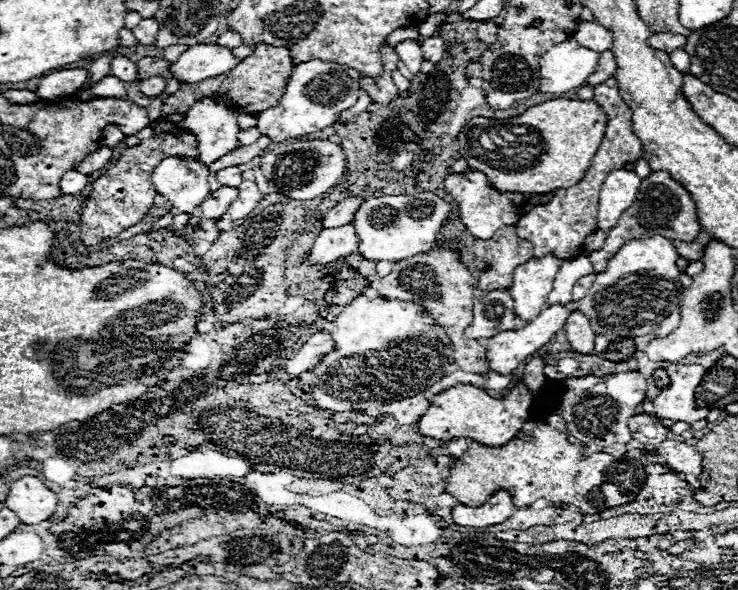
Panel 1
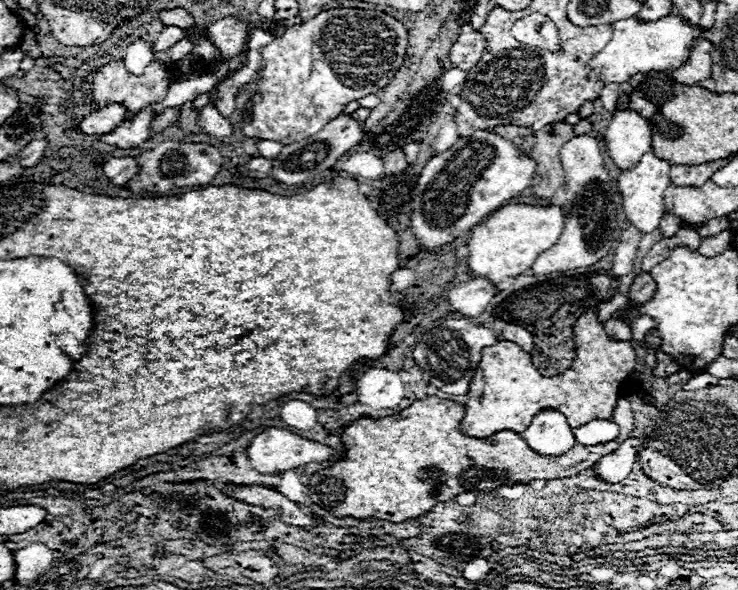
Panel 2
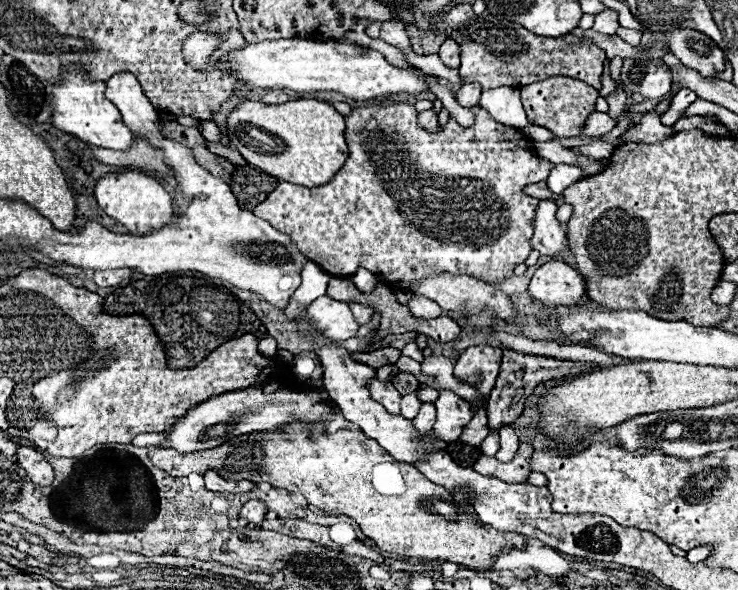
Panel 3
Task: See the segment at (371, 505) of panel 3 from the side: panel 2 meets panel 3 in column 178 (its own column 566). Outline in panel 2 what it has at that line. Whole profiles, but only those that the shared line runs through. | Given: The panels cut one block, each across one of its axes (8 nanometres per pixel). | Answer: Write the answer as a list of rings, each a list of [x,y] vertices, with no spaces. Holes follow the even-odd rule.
[[[428,396],[424,400],[416,400],[406,410],[388,418],[380,420],[360,418],[342,434],[342,440],[348,448],[346,458],[310,476],[308,492],[312,502],[332,512],[336,518],[354,516],[354,518],[380,518],[388,522],[402,522],[408,518],[424,516],[436,502],[452,500],[462,492],[492,492],[506,484],[528,484],[532,480],[560,480],[566,476],[576,476],[578,472],[592,468],[594,462],[606,456],[608,452],[616,450],[634,430],[634,412],[630,408],[630,402],[618,398],[618,404],[612,414],[612,422],[620,426],[620,434],[616,436],[616,440],[610,440],[608,444],[596,444],[592,448],[576,444],[576,448],[568,450],[562,456],[538,456],[532,448],[528,448],[524,438],[512,430],[496,432],[488,440],[464,436],[458,430],[462,416],[464,416],[462,404],[456,404],[452,400],[442,400],[438,396]]]

